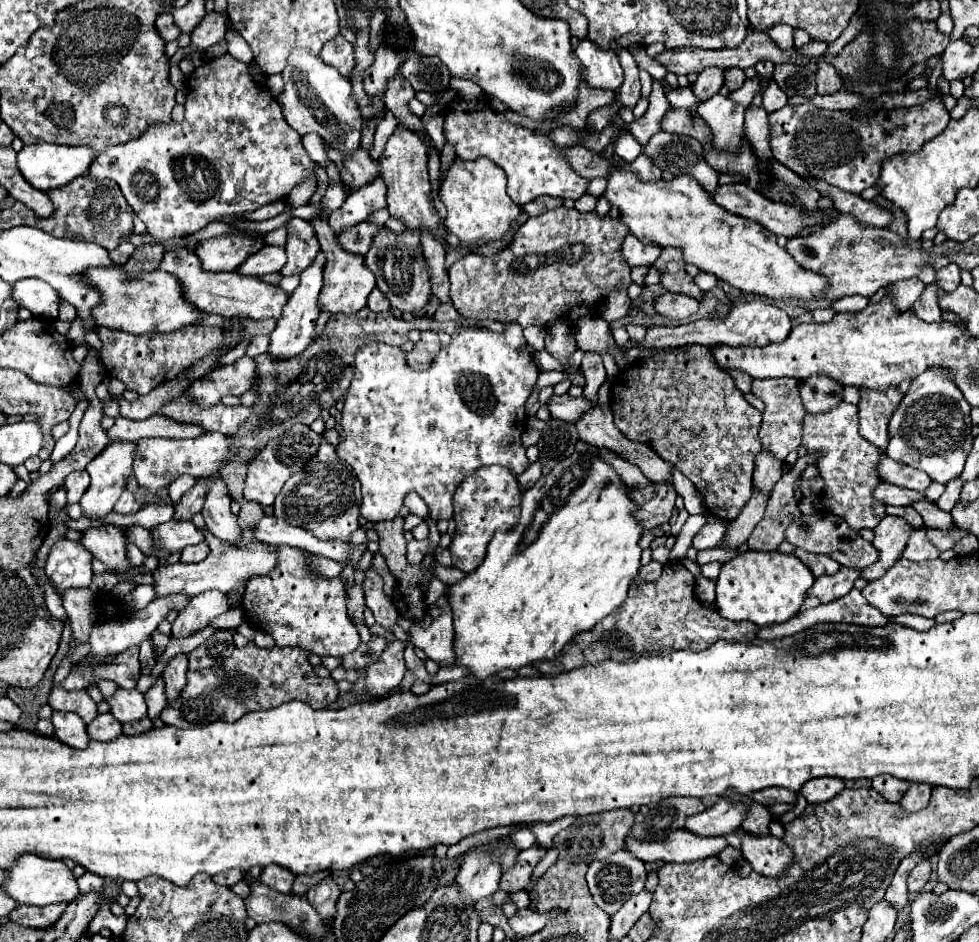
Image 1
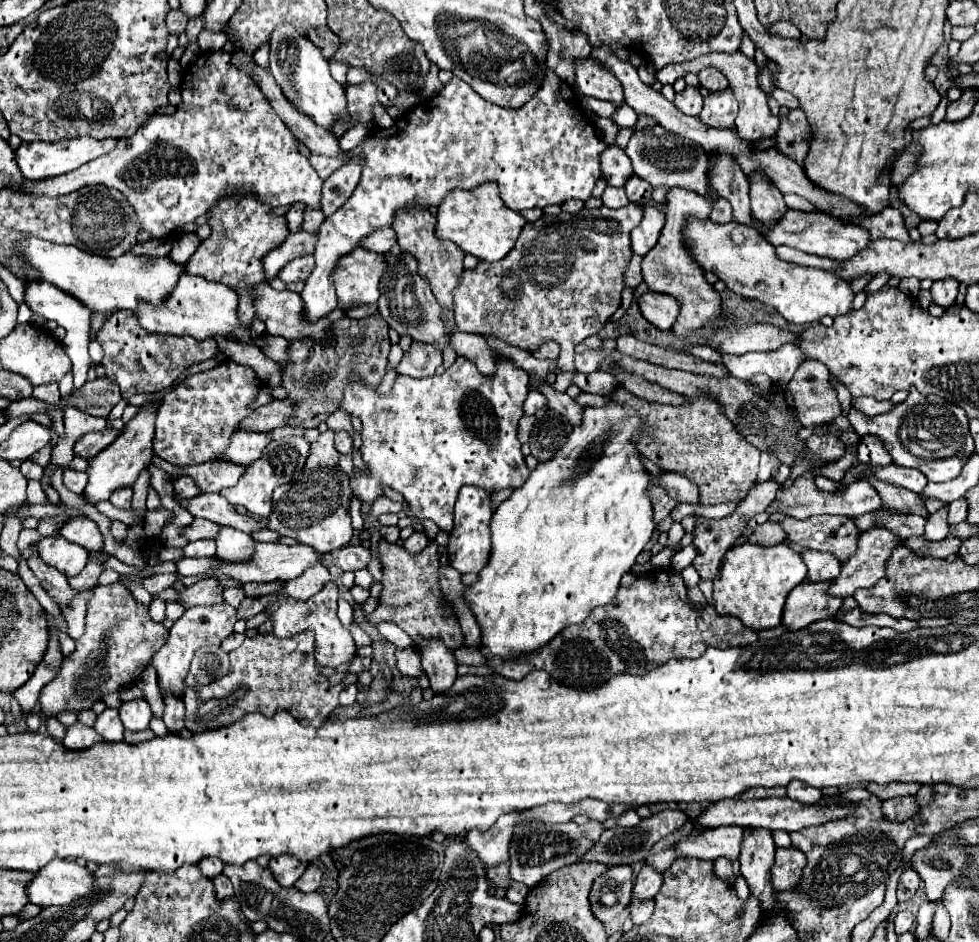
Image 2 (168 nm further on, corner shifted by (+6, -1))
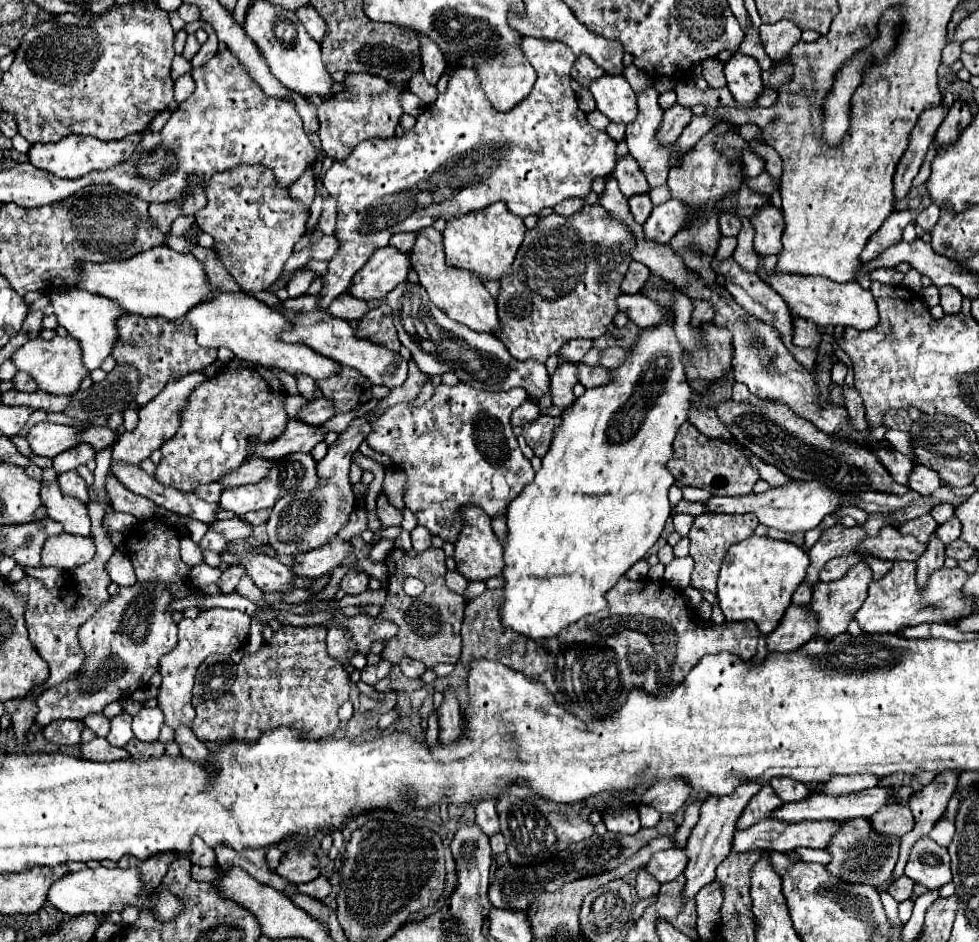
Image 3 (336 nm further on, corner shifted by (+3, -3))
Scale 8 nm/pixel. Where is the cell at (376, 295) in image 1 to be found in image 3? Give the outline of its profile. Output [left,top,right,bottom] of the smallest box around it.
[329,293,369,321]

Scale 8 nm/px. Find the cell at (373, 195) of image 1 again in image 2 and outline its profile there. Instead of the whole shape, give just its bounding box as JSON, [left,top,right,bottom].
[300,69,608,321]

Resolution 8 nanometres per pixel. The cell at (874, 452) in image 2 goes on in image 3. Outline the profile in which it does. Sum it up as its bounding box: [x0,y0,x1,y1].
[871,449,913,485]

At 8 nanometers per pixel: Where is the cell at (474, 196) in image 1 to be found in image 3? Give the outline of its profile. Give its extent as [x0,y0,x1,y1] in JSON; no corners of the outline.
[443,201,523,279]

